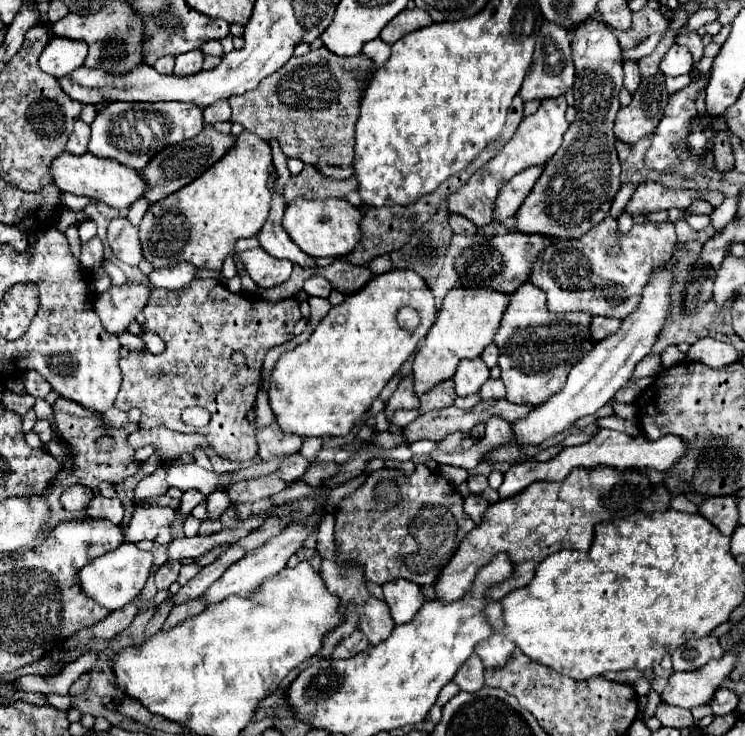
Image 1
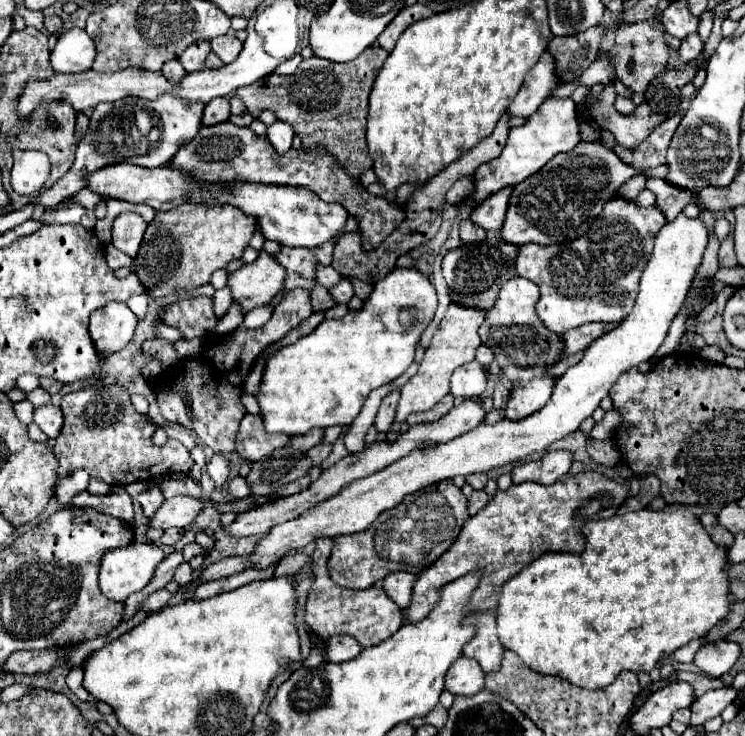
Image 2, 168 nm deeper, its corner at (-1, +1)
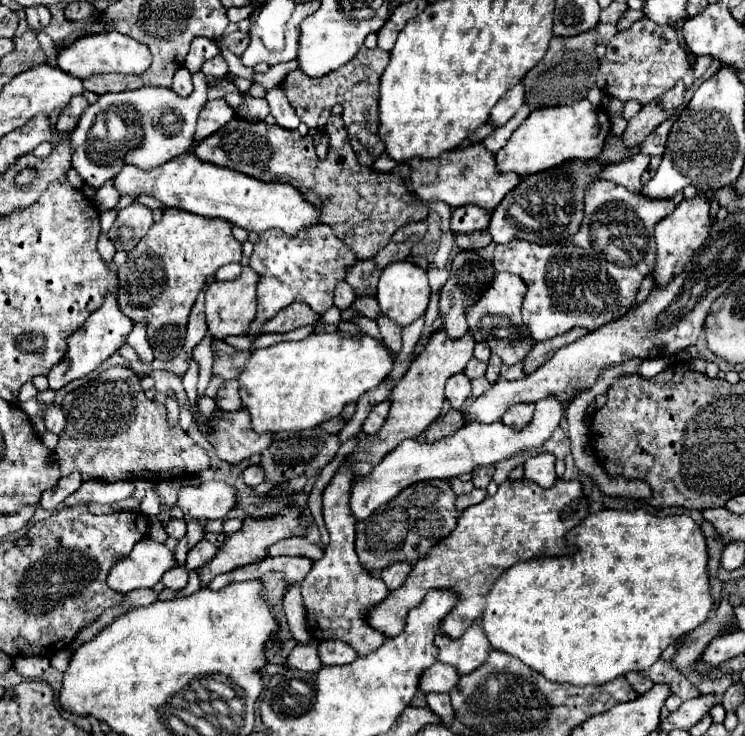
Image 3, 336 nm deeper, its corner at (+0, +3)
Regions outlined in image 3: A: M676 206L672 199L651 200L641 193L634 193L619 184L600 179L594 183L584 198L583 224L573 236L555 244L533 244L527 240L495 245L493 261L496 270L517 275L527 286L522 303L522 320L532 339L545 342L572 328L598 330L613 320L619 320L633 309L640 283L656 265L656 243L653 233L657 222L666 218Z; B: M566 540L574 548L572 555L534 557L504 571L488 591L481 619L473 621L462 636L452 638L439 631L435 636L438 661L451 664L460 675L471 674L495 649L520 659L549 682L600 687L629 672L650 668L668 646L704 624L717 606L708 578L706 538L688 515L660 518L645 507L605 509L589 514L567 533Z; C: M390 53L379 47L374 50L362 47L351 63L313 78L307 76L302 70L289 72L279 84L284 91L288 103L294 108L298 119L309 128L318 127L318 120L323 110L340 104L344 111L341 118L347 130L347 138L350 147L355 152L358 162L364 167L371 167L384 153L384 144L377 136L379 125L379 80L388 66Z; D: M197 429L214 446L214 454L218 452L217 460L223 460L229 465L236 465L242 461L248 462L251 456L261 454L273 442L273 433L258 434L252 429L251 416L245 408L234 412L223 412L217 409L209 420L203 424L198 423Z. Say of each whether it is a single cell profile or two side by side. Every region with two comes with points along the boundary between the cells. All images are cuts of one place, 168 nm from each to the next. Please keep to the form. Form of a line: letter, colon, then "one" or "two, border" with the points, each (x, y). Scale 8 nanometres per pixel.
A: one
B: two, border (480, 620), (483, 631), (492, 648)
C: one
D: one

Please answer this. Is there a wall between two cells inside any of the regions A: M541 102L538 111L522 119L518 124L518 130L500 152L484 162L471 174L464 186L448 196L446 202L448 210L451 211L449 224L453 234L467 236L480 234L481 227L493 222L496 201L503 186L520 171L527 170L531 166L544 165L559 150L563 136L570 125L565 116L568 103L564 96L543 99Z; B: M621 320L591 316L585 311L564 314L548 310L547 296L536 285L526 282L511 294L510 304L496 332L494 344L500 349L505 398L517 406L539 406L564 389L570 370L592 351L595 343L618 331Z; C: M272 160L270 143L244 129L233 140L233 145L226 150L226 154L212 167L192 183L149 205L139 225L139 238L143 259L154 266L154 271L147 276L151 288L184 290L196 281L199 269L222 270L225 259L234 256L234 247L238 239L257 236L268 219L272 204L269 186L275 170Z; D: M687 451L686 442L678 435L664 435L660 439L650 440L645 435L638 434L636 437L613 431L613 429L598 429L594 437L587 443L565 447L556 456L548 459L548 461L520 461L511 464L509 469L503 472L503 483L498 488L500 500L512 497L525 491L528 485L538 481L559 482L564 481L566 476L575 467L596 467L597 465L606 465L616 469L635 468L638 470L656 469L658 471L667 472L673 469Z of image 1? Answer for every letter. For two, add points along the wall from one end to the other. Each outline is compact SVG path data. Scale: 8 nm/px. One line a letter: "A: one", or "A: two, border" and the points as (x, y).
A: two, border (450, 212), (463, 215), (479, 228)
B: two, border (592, 316), (590, 337), (596, 342)
C: two, border (154, 268), (169, 266), (183, 261), (191, 262), (199, 268)
D: one

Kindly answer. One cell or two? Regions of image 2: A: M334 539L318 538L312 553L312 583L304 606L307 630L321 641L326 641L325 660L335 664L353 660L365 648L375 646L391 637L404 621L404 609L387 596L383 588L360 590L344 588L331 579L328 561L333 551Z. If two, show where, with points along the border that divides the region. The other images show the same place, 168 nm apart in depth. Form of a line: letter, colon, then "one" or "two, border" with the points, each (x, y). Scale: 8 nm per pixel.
A: two, border (325, 640), (332, 635), (346, 633), (352, 636), (363, 648)

